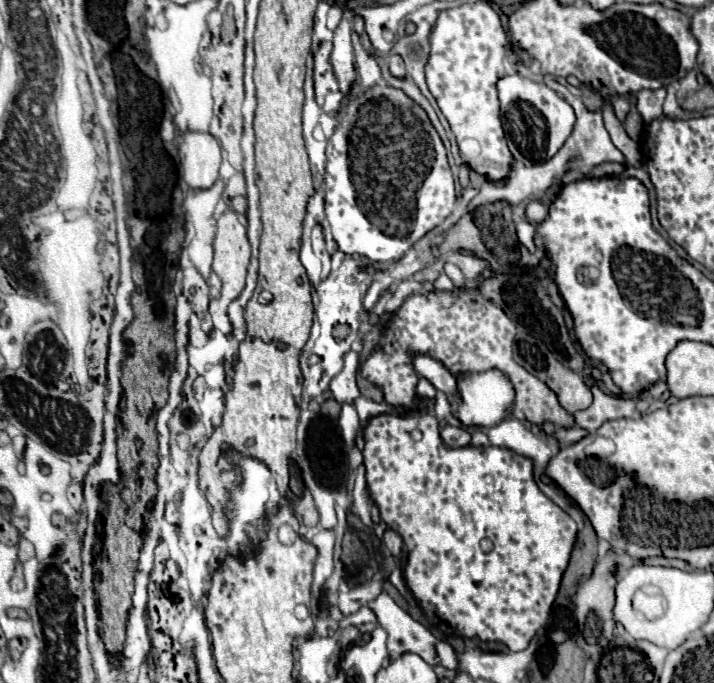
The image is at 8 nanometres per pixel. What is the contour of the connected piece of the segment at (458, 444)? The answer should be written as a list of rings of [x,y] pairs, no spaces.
[[[444,426],[440,430],[440,436],[446,446],[450,448],[462,448],[470,444],[470,434],[464,428],[454,428],[454,426]]]

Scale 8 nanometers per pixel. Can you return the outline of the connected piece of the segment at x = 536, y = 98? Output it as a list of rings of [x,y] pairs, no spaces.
[[[522,74],[502,76],[498,80],[498,94],[502,126],[514,160],[526,166],[550,160],[572,132],[576,120],[572,106],[566,100],[562,100],[556,92],[552,92],[544,82],[534,82]]]

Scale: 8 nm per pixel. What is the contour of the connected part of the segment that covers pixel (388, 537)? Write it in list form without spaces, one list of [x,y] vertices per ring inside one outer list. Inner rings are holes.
[[[388,528],[388,530],[384,532],[382,540],[384,540],[386,548],[388,548],[394,556],[398,556],[398,554],[400,554],[400,550],[402,550],[402,538],[400,538],[394,530],[390,530],[390,528]]]

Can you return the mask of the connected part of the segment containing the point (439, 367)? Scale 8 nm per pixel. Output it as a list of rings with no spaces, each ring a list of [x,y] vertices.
[[[414,354],[412,366],[414,366],[416,374],[426,378],[434,388],[438,388],[446,394],[456,394],[456,378],[438,360],[430,358],[428,354]]]

